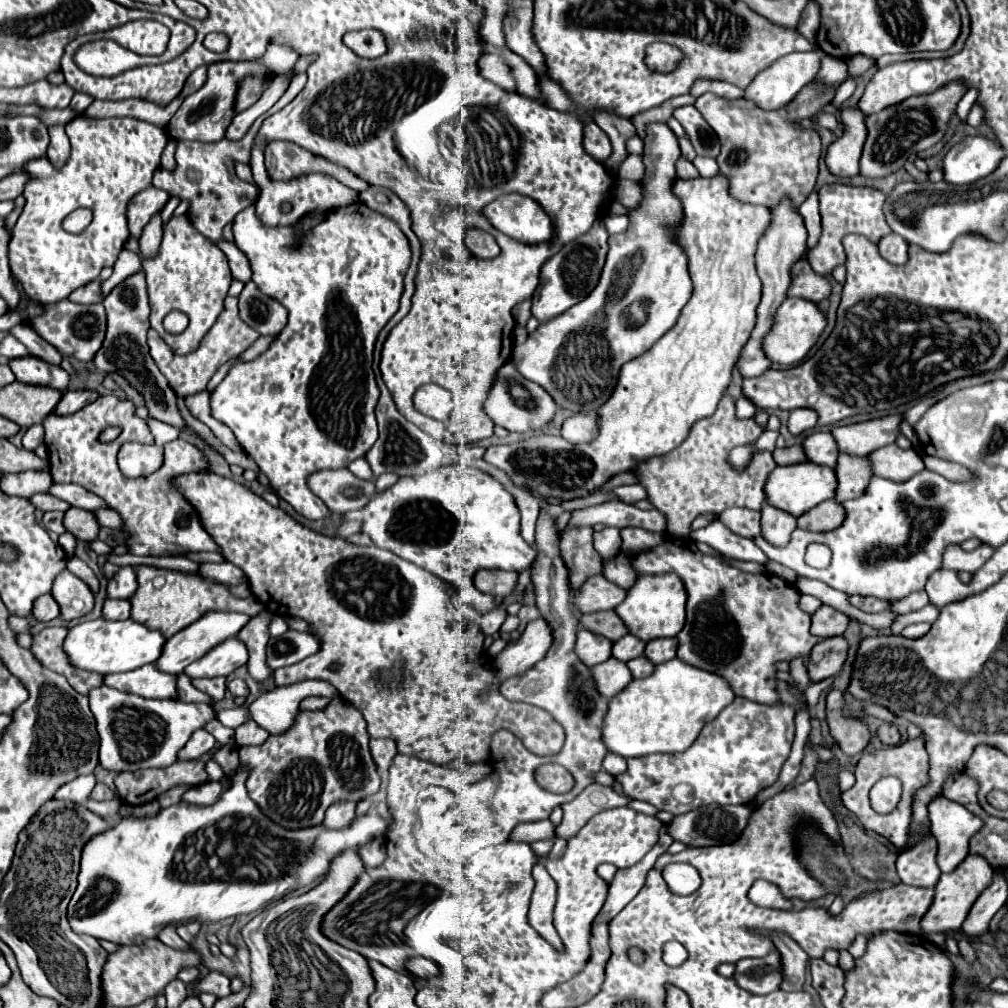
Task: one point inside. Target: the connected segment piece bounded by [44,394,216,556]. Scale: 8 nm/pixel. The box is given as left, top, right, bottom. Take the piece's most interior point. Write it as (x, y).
(159, 520)

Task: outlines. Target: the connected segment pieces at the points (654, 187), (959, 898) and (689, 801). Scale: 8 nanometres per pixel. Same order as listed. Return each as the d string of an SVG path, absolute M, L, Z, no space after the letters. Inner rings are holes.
M648 124L644 138L644 164L646 176L642 184L646 186L644 202L638 210L630 212L630 226L622 234L612 234L608 238L608 256L602 268L602 276L598 286L584 298L584 302L572 306L568 312L542 322L528 340L514 348L514 362L528 380L538 382L544 390L554 398L554 402L566 410L598 410L612 394L620 368L648 352L656 340L662 338L664 332L678 320L682 306L690 300L692 282L688 276L686 254L672 238L672 226L682 222L682 206L672 194L672 182L676 178L676 160L680 156L680 148L676 142L676 134L668 128L668 124Z
M968 855L960 866L952 874L942 874L938 884L936 884L936 896L934 896L934 906L930 906L928 914L924 914L924 934L936 934L936 932L946 932L946 930L960 930L968 906L990 886L994 876L993 869L988 866L985 858L978 855Z
M736 698L716 720L704 726L700 738L686 752L628 758L626 772L618 774L616 780L628 798L650 802L674 816L708 804L744 804L778 780L782 764L790 754L792 738L794 720L788 704L764 706ZM676 786L682 786L682 802L674 796Z

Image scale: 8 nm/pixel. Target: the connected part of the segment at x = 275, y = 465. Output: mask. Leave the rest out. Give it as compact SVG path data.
M354 200L352 204L348 206L342 206L342 208L336 208L336 210L330 210L324 214L324 220L316 226L312 226L310 230L306 230L304 236L298 236L296 234L296 226L264 226L260 222L260 218L256 216L256 208L254 206L248 206L246 210L242 210L234 222L232 222L232 232L234 232L234 244L246 254L248 262L250 262L250 268L252 268L252 282L258 286L258 290L262 294L268 294L270 298L278 300L282 306L286 306L288 310L288 328L284 328L278 338L268 346L266 352L262 352L256 360L252 362L236 362L226 378L216 386L216 390L212 392L210 396L210 406L212 406L212 416L218 418L220 422L224 422L232 432L234 436L238 438L240 446L246 450L246 454L250 458L254 458L254 462L260 466L260 470L264 472L264 476L268 478L270 486L284 498L288 500L296 512L300 512L302 516L310 518L310 520L320 520L320 518L326 518L330 516L330 510L326 508L326 504L312 494L312 490L308 488L306 484L306 476L312 474L312 472L318 472L318 470L324 470L324 468L342 468L344 466L344 460L346 464L350 464L354 458L360 458L364 456L372 444L376 442L378 438L378 428L376 428L376 416L374 416L374 408L376 408L376 402L378 402L378 396L380 396L380 390L376 386L376 380L374 380L374 372L372 372L372 350L374 350L374 342L380 334L380 330L386 326L386 322L398 312L398 306L400 306L400 296L402 296L402 280L404 280L404 274L406 274L406 268L410 264L410 246L408 246L408 240L406 236L400 232L398 224L392 222L390 218L370 210L364 202L360 200Z

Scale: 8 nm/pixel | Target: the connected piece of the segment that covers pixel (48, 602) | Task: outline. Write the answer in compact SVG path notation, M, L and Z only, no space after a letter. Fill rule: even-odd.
M42 594L40 598L36 598L32 614L36 616L36 620L48 622L48 620L54 620L60 614L60 608L58 608L56 600L52 598L52 594Z

